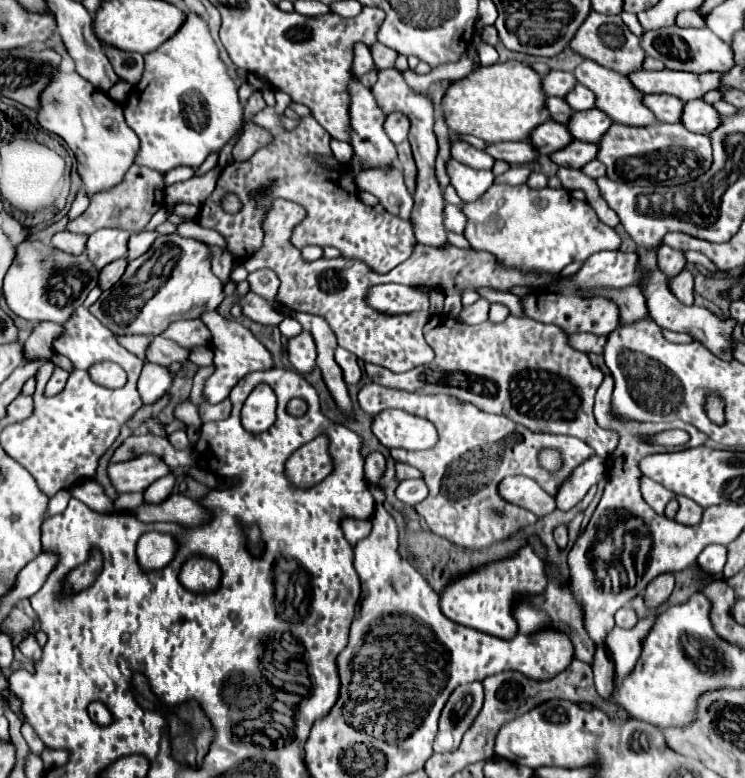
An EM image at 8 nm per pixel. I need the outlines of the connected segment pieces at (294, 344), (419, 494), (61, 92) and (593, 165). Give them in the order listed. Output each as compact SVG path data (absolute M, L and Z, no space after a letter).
M300 332L298 336L290 338L286 352L290 366L298 374L310 374L316 368L316 344L308 332Z
M408 479L400 482L396 488L396 498L406 506L414 506L422 502L428 494L428 488L423 479Z
M56 70L52 74L52 80L40 92L38 100L38 124L60 136L74 152L84 192L90 198L98 192L112 190L124 180L128 166L134 164L136 152L140 150L140 138L126 124L120 104L116 104L108 94L100 94L78 72L64 70Z
M592 160L592 162L588 162L584 168L582 168L582 172L586 174L586 176L590 176L590 178L600 178L600 176L604 176L604 164L602 162L598 162L598 160Z

